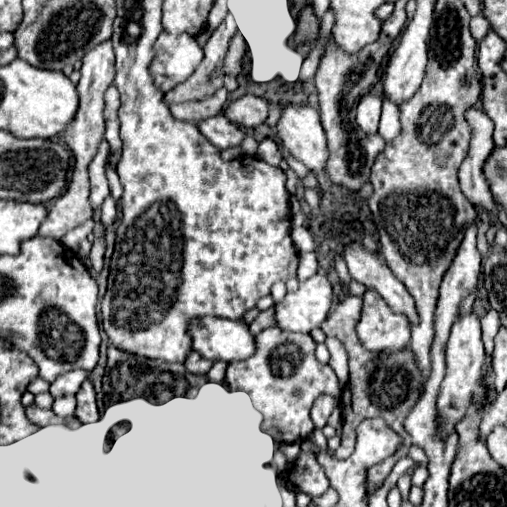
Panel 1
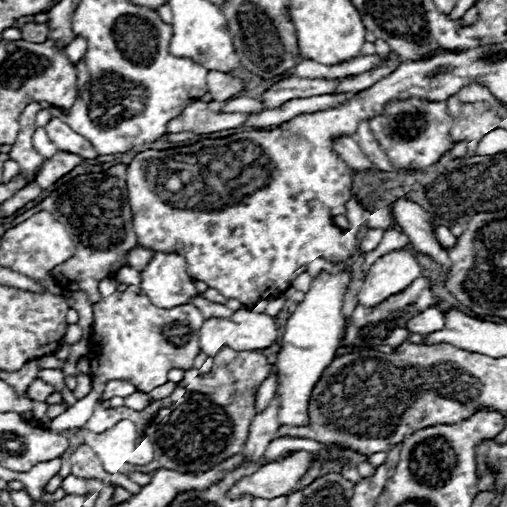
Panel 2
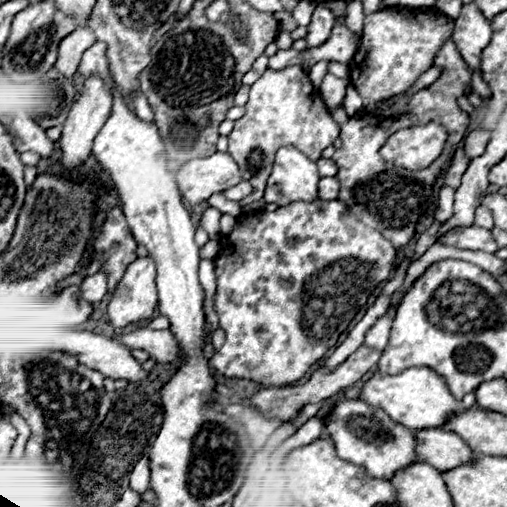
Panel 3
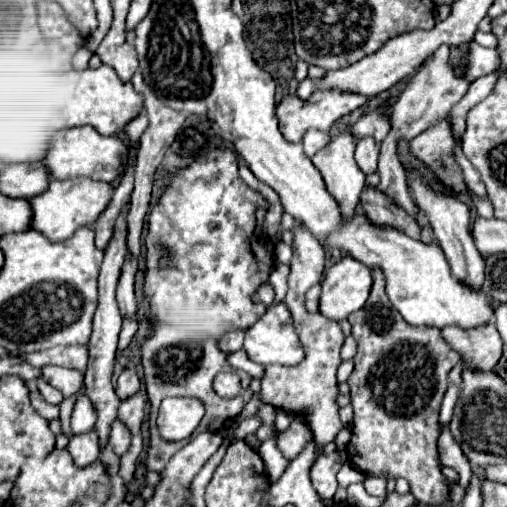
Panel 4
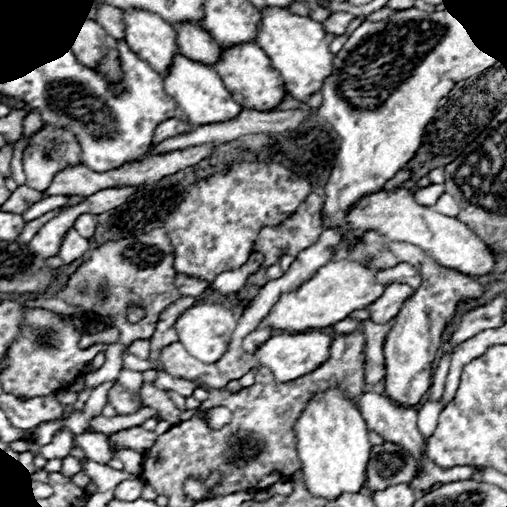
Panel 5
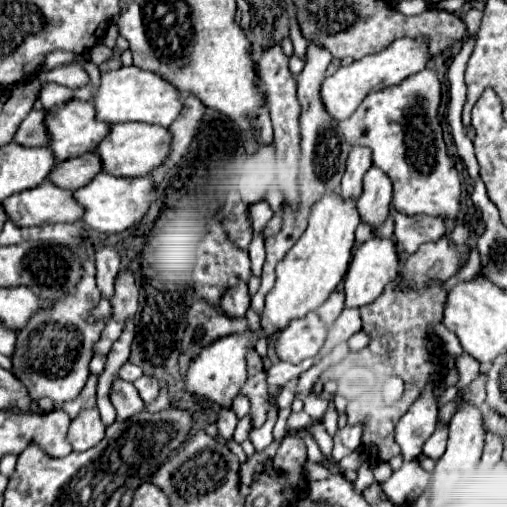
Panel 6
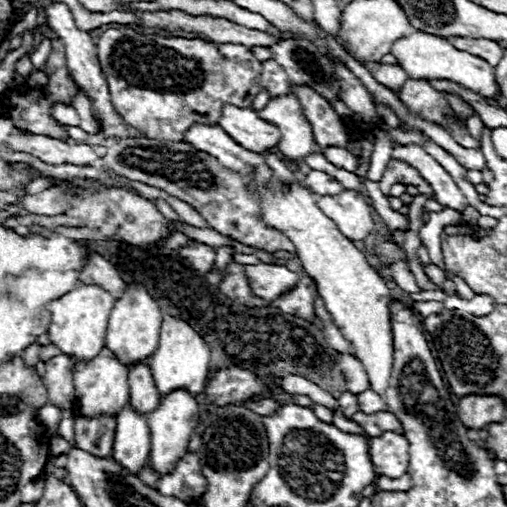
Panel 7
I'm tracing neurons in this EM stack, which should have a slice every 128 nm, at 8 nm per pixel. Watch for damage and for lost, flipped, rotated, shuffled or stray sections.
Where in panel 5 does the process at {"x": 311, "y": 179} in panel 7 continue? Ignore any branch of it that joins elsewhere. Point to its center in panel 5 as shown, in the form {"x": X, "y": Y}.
{"x": 256, "y": 338}

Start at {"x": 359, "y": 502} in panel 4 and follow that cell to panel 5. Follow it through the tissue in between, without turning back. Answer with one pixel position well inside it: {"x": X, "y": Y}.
{"x": 132, "y": 460}

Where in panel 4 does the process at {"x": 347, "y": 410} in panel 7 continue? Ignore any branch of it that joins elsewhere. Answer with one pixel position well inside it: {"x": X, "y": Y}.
{"x": 129, "y": 383}

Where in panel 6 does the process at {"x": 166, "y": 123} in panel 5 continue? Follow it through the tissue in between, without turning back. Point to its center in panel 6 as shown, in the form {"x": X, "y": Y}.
{"x": 108, "y": 260}

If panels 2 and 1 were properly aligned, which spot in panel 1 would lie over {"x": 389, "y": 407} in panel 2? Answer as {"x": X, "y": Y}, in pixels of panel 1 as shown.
{"x": 438, "y": 190}

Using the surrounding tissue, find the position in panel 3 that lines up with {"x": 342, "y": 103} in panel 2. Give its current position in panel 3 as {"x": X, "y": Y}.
{"x": 276, "y": 436}

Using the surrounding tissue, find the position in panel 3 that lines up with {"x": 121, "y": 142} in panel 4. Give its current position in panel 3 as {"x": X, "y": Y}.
{"x": 308, "y": 418}

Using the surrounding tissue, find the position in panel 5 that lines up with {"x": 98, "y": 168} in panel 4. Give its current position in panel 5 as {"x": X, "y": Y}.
{"x": 232, "y": 77}

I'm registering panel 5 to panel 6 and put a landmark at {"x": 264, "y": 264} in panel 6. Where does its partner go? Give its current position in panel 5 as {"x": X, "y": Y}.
{"x": 251, "y": 268}

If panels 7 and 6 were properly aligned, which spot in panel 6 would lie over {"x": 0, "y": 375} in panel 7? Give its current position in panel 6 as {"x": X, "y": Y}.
{"x": 88, "y": 26}

